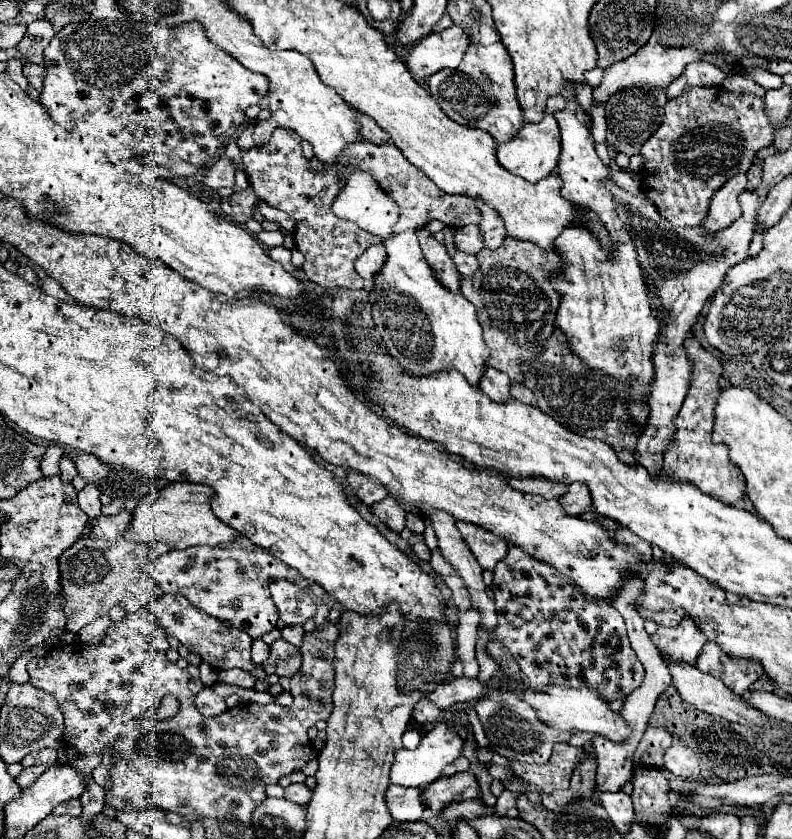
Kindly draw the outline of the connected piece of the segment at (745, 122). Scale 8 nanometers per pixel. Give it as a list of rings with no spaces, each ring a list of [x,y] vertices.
[[[722,86],[692,88],[678,98],[672,98],[664,106],[664,120],[660,128],[644,142],[642,156],[644,168],[640,174],[642,190],[656,204],[658,212],[674,226],[702,226],[708,206],[716,190],[734,174],[748,172],[754,156],[760,148],[770,146],[774,140],[772,126],[764,114],[764,102],[758,96],[738,96]]]

